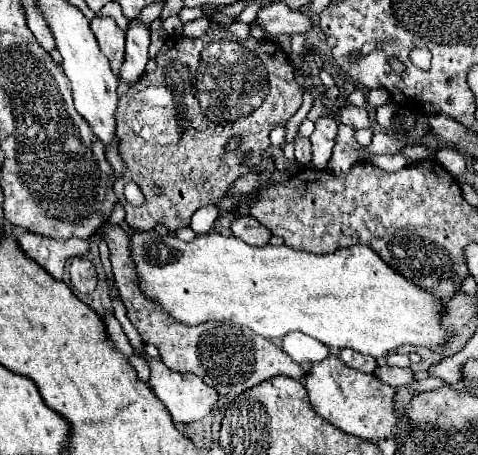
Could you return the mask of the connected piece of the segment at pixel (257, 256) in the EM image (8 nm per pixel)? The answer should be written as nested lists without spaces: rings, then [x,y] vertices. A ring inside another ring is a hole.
[[[134,230],[130,236],[130,254],[138,274],[138,288],[142,294],[158,302],[174,320],[186,326],[198,326],[210,320],[230,320],[248,326],[268,340],[280,340],[288,332],[304,332],[332,350],[354,348],[356,352],[374,358],[386,356],[392,348],[402,344],[434,348],[446,340],[446,332],[438,326],[442,302],[424,292],[398,272],[394,272],[382,258],[366,246],[352,246],[332,254],[308,254],[288,246],[254,248],[246,242],[220,234],[196,236],[192,242],[182,242],[178,236],[158,236],[154,230]]]

